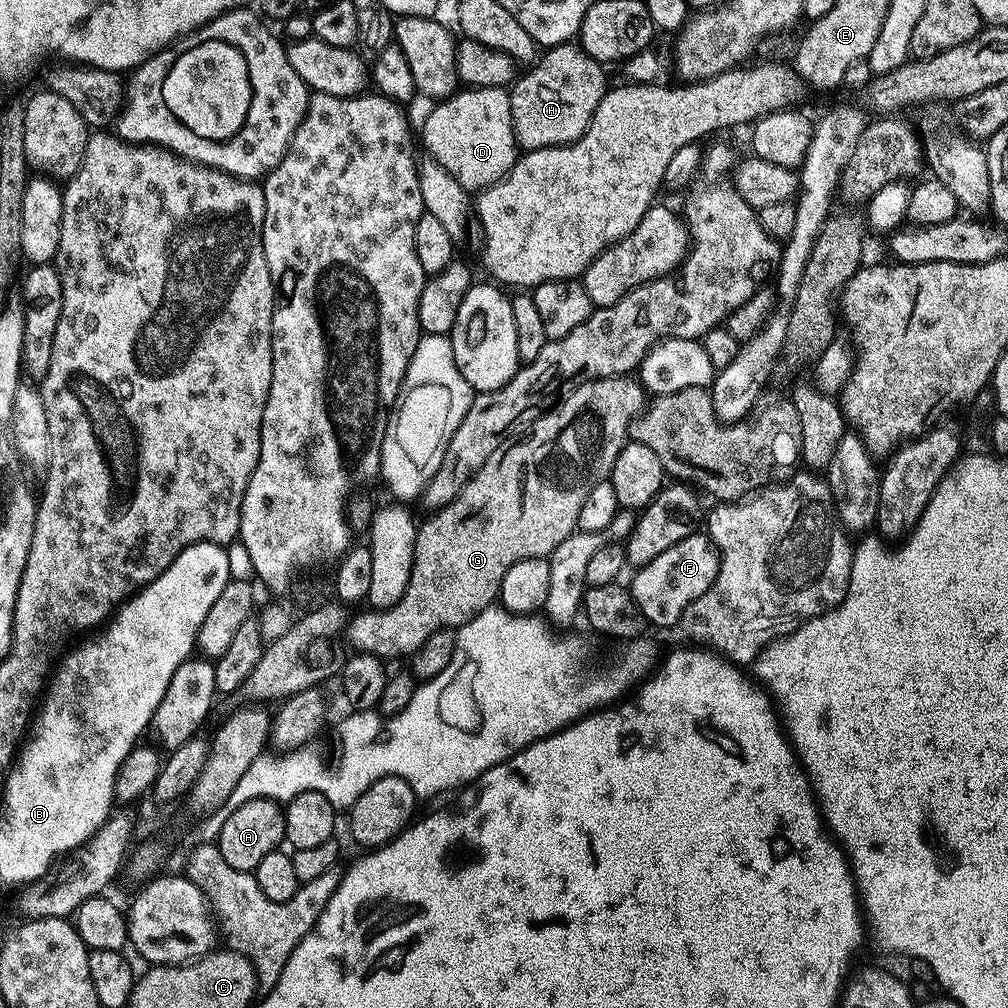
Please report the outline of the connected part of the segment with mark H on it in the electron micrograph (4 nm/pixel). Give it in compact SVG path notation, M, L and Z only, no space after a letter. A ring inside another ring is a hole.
M579 43L553 44L545 52L548 53L545 56L543 53L532 66L536 68L525 76L523 73L510 88L516 143L524 150L570 144L579 138L588 128L606 91L601 61L585 52Z

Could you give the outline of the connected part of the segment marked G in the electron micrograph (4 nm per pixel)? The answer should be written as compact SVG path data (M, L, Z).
M627 375L608 376L604 380L591 380L582 386L578 386L568 396L563 397L559 402L553 404L551 408L545 410L541 416L533 419L530 424L532 429L521 440L516 440L513 444L511 442L505 443L498 450L494 450L494 454L490 454L490 458L486 458L484 465L466 482L466 486L457 494L455 500L447 504L446 507L439 509L435 514L429 515L432 517L424 525L421 523L417 527L414 566L410 574L410 586L406 586L406 594L396 605L384 612L366 610L360 618L356 619L355 617L353 619L348 630L348 635L350 634L350 640L354 646L353 649L356 652L370 652L381 658L400 656L403 652L405 654L415 652L418 646L422 646L422 642L426 642L426 638L430 638L430 634L434 634L444 627L455 630L461 624L479 614L484 608L493 607L494 601L500 595L502 578L506 578L506 570L510 570L510 566L514 566L514 562L522 562L522 558L536 558L538 556L547 558L552 555L553 550L559 544L572 536L572 533L577 531L578 514L582 510L582 502L586 502L586 494L590 492L595 484L611 477L614 462L629 439L628 426L632 423L633 416L637 415L645 407L645 389L635 379L632 379L633 381L628 379L632 378Z

